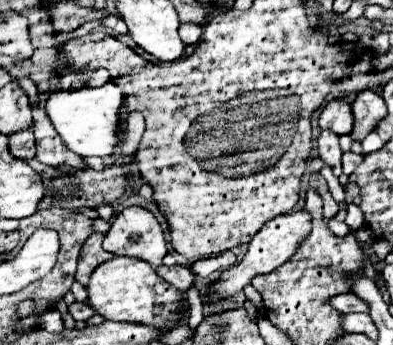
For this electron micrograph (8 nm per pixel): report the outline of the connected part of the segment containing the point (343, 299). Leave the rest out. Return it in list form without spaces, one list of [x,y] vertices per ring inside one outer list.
[[[342,293],[342,295],[336,295],[334,299],[330,299],[332,307],[340,313],[352,313],[352,311],[362,311],[362,313],[368,313],[368,307],[362,299],[358,299],[356,295],[352,293]]]

